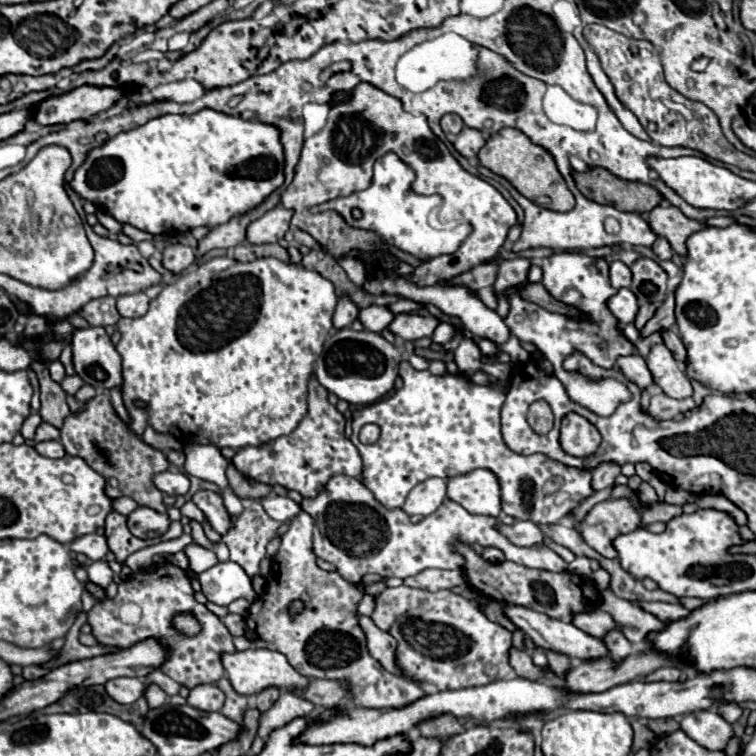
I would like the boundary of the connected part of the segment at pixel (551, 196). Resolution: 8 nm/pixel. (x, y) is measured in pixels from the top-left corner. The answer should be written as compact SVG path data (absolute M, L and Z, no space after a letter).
M502 128L484 144L484 148L478 152L478 160L494 174L500 174L510 180L520 194L524 194L528 200L542 208L556 212L568 212L574 208L574 196L568 190L562 174L558 172L554 158L542 146L534 144L524 132L516 128Z

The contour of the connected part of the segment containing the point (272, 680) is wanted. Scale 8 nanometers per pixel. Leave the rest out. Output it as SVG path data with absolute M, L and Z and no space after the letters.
M250 648L250 650L244 650L244 652L224 654L222 662L224 662L224 668L228 672L228 678L234 686L234 690L238 694L244 694L244 696L258 694L258 692L262 692L262 688L270 688L270 686L274 686L278 690L294 692L294 690L304 690L310 684L310 678L306 678L298 670L294 670L290 666L290 662L286 660L286 656L282 656L280 652L274 652L274 650Z

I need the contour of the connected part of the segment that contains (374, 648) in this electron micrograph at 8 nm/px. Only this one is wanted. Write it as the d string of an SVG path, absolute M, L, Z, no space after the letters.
M360 616L360 626L366 632L368 638L368 650L370 654L392 674L402 676L402 672L398 672L398 664L394 664L394 652L398 642L394 640L394 636L390 636L390 632L380 630L374 620L370 620L370 616Z

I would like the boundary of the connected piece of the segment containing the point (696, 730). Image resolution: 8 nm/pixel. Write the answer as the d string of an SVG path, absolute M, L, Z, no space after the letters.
M698 710L698 712L686 714L684 720L680 722L680 728L692 740L696 740L700 746L708 750L724 750L726 742L734 734L732 726L712 710Z

